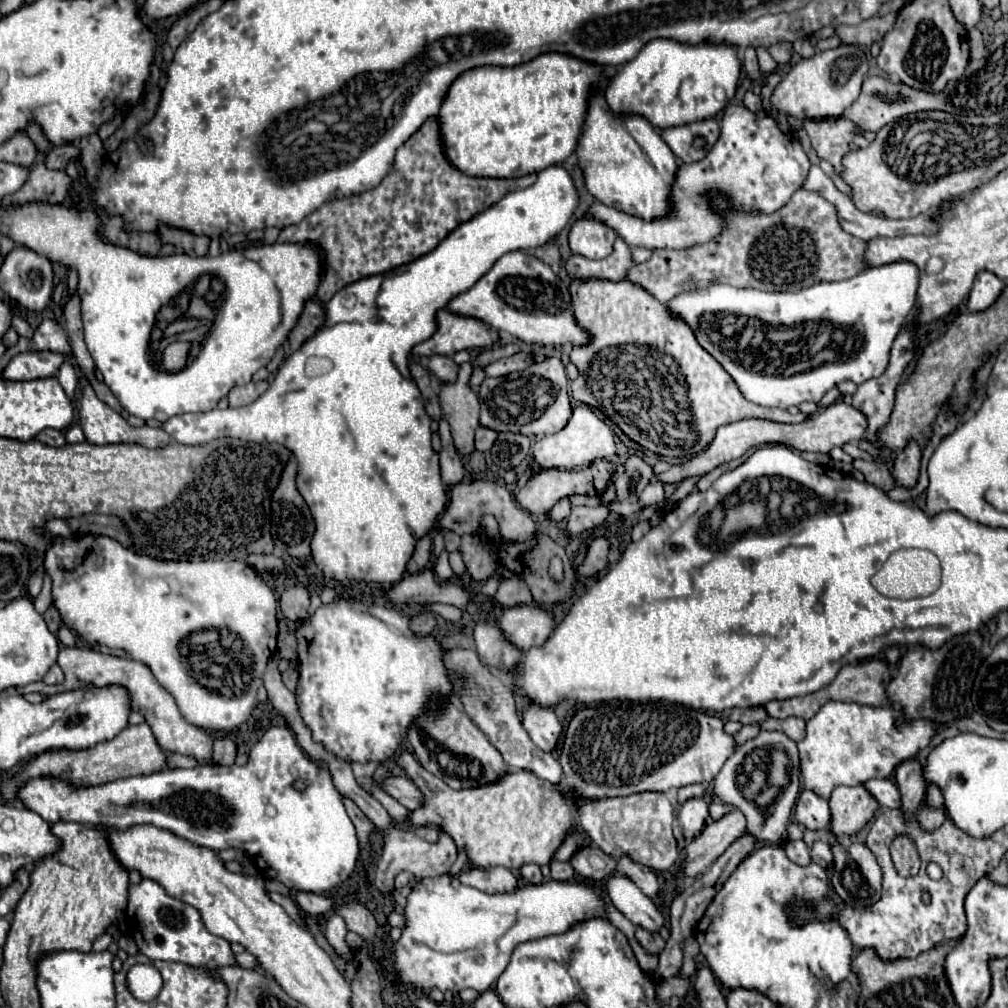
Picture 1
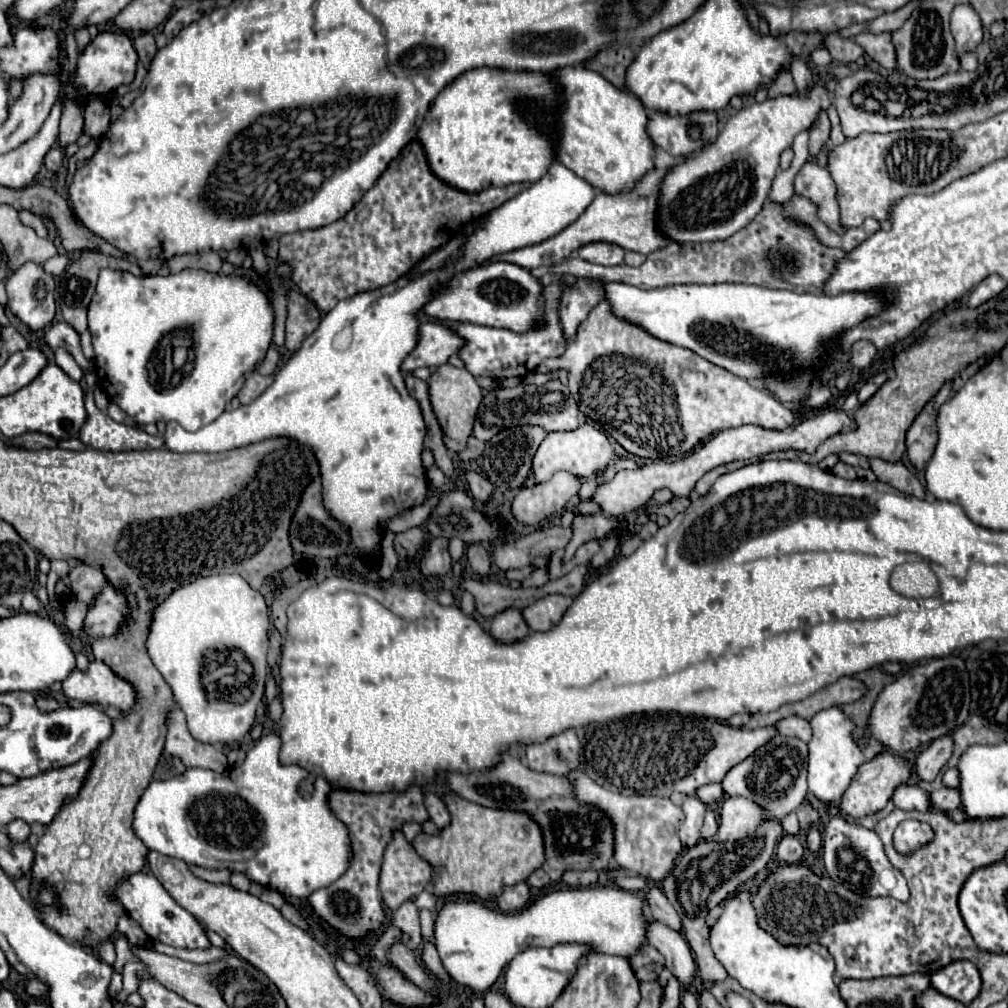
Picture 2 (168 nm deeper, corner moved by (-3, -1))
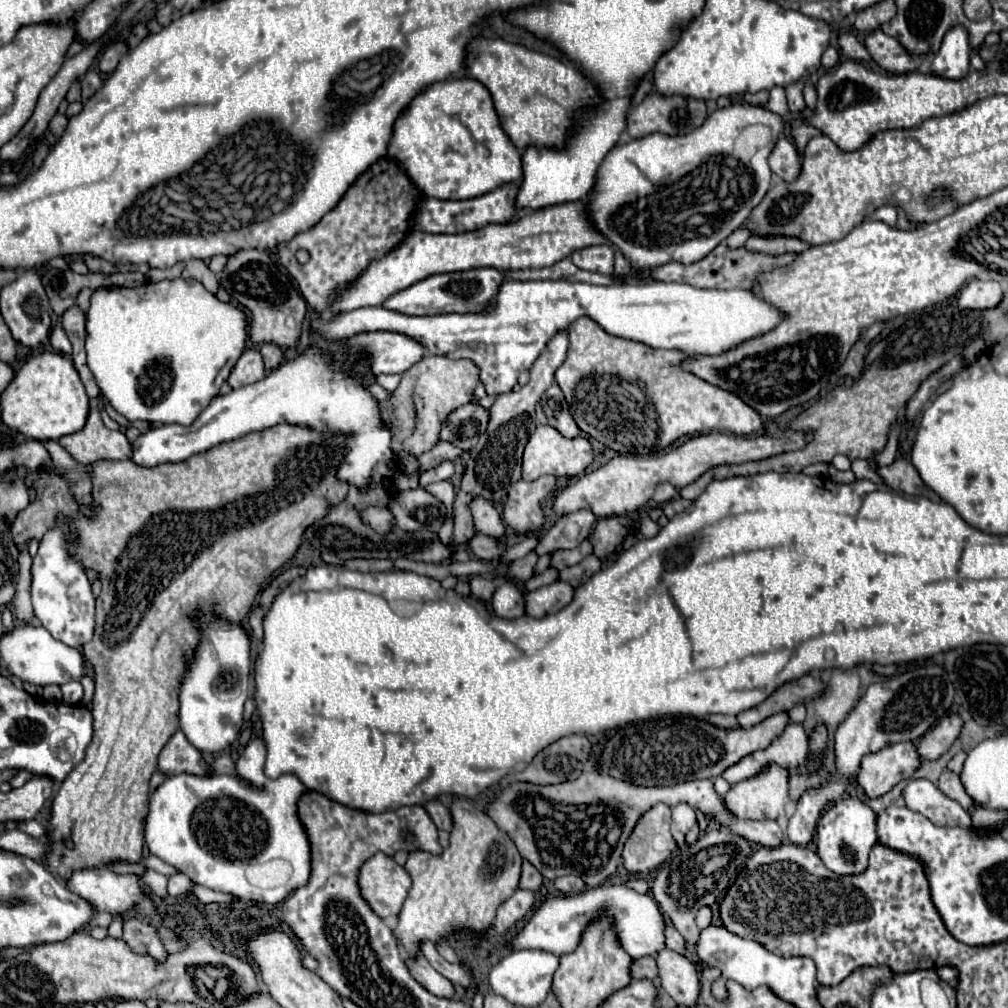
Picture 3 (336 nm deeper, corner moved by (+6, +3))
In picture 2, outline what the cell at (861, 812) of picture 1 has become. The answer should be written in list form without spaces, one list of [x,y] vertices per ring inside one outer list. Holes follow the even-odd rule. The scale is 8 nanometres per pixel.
[[[884,752],[884,754],[878,754],[874,760],[870,762],[864,762],[856,776],[852,778],[848,790],[844,792],[842,796],[842,802],[840,802],[840,812],[850,816],[850,818],[864,818],[868,814],[876,814],[880,812],[888,800],[890,800],[890,794],[894,792],[894,788],[898,784],[904,784],[910,776],[910,766],[906,764],[906,760],[902,760],[898,754],[892,754],[892,752]]]

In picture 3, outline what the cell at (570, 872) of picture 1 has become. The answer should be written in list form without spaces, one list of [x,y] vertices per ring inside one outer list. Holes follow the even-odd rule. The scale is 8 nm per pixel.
[[[561,876],[555,880],[555,888],[563,894],[577,894],[577,892],[585,890],[585,882],[577,876]]]

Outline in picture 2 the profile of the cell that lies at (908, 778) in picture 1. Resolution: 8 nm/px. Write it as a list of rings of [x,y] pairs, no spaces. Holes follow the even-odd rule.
[[[950,736],[936,738],[924,752],[920,752],[916,756],[914,770],[916,770],[918,778],[922,778],[922,780],[936,778],[936,774],[940,772],[940,768],[950,758],[950,752],[952,752],[952,740],[950,740]]]

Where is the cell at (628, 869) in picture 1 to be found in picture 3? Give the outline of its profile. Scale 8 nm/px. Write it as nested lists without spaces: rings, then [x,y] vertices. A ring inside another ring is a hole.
[[[667,922],[665,938],[667,938],[667,948],[669,948],[669,950],[675,950],[675,952],[679,952],[679,954],[683,954],[683,956],[685,956],[685,952],[687,952],[685,940],[681,938],[681,934],[675,930],[675,926],[673,926],[671,922]]]

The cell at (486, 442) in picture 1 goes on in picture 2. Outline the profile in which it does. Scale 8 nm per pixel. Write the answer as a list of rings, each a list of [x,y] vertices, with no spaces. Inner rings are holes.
[[[472,436],[472,438],[468,440],[468,448],[466,448],[466,452],[462,452],[462,454],[460,454],[460,460],[464,460],[464,462],[466,462],[466,460],[474,460],[474,458],[482,456],[484,446],[486,446],[486,444],[484,444],[482,440],[478,440],[478,438],[474,438],[474,436]]]

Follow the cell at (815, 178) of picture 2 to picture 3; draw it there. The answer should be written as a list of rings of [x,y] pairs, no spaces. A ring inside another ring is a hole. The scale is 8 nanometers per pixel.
[[[785,134],[779,136],[779,140],[769,156],[769,166],[785,182],[791,182],[793,178],[797,178],[797,174],[801,170],[801,158],[799,158],[793,142],[789,142]]]

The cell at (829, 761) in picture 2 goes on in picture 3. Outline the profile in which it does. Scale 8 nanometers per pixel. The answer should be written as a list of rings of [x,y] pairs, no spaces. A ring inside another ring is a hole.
[[[817,726],[815,732],[809,736],[809,750],[811,750],[811,754],[813,756],[821,754],[825,744],[827,744],[827,730],[825,730],[825,726]]]

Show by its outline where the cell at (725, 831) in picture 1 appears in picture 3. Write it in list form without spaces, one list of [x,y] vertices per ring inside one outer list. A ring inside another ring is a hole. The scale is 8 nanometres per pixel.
[[[767,764],[767,768],[763,772],[755,774],[753,778],[741,780],[725,796],[725,804],[729,806],[729,810],[733,810],[735,816],[745,818],[745,820],[777,820],[777,818],[783,818],[787,802],[789,802],[789,772],[777,764]]]

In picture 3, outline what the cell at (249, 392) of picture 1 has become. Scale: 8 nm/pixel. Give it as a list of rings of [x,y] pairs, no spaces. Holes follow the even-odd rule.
[[[249,348],[237,360],[237,364],[229,376],[229,384],[231,384],[231,388],[243,388],[243,386],[259,382],[263,378],[265,378],[263,356],[257,348]]]

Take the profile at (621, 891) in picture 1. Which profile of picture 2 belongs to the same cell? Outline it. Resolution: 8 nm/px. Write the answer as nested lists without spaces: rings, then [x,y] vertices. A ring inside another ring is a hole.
[[[646,916],[646,940],[652,944],[660,954],[666,958],[666,966],[672,970],[672,974],[684,984],[694,982],[694,958],[688,942],[684,944],[684,938],[680,932],[668,928],[660,920],[654,920],[652,916]]]

